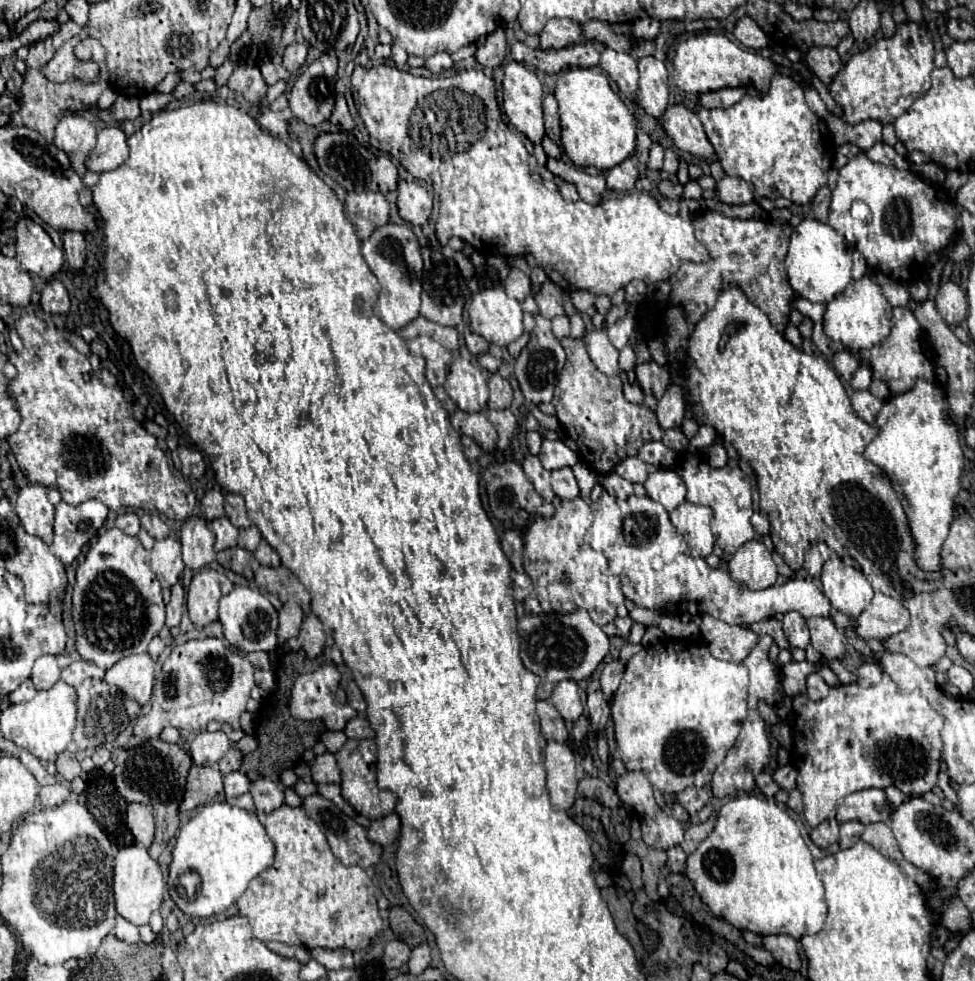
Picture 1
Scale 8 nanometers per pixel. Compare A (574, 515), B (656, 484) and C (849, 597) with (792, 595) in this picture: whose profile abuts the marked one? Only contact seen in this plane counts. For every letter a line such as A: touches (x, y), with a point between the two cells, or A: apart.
A: touches (615, 574)
B: touches (657, 502)
C: touches (824, 594)

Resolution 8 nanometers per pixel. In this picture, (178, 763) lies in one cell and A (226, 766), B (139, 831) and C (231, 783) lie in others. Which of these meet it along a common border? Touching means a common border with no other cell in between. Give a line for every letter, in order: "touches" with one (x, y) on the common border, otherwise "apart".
A: apart
B: touches (155, 829)
C: apart

